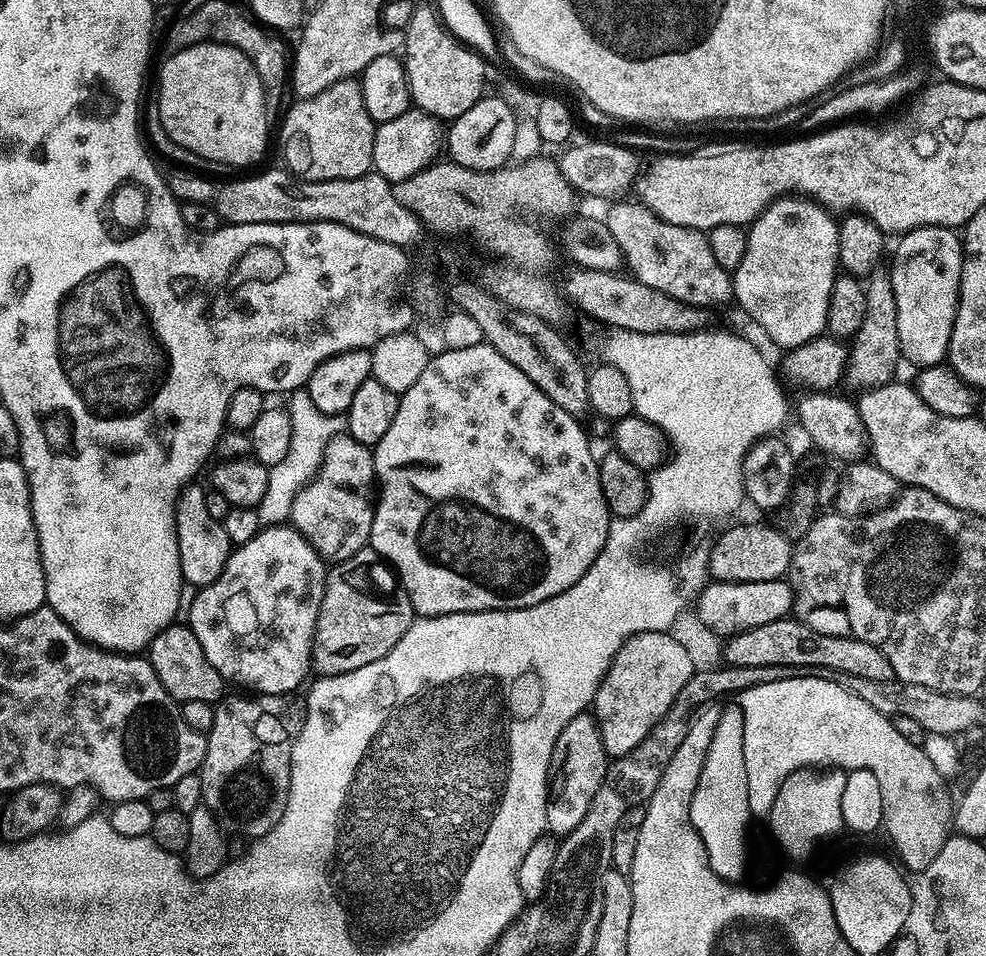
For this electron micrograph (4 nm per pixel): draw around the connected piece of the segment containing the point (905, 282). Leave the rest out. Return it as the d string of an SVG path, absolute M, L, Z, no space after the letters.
M915 228L903 233L896 244L896 253L892 256L890 275L894 286L894 302L898 302L898 342L900 355L920 368L929 368L945 363L950 346L950 334L954 330L956 317L956 299L960 296L960 279L964 250L962 240L950 228Z

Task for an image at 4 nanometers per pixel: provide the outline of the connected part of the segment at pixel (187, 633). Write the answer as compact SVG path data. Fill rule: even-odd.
M173 622L166 630L153 638L146 649L146 659L154 666L158 682L180 704L186 702L206 702L215 705L225 695L226 681L210 666L198 638L194 638L187 623ZM225 688L225 689L224 689Z

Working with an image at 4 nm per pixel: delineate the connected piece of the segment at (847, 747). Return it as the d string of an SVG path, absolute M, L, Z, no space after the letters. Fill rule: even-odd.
M795 676L737 692L734 699L725 701L723 706L736 708L736 712L740 712L740 728L744 728L744 732L740 732L740 741L749 808L753 817L764 818L769 815L779 787L794 770L811 769L813 766L824 770L865 768L880 776L884 811L882 828L884 832L888 831L893 846L900 851L899 863L909 873L915 874L926 870L926 866L938 858L938 850L942 850L944 841L950 835L954 811L954 796L948 793L944 785L947 784L946 778L938 774L934 766L930 766L930 758L926 758L921 745L906 742L906 738L894 730L891 719L874 710L874 706L862 702L858 694L850 694L850 690L842 690L838 682L821 676Z

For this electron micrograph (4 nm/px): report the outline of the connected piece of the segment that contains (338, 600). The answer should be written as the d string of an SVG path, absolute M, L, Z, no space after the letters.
M371 547L333 563L324 578L322 604L312 634L310 664L320 676L337 676L358 666L378 662L410 630L414 613L412 603L398 583L398 577Z

